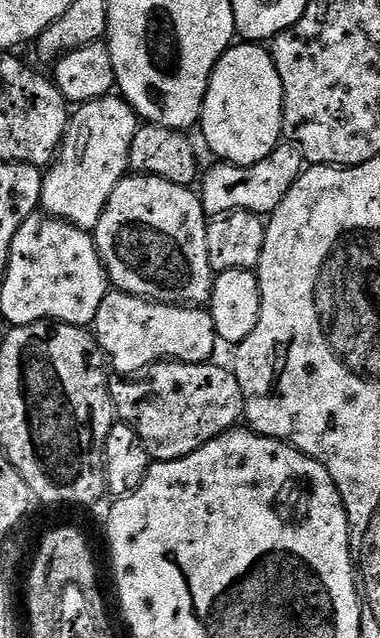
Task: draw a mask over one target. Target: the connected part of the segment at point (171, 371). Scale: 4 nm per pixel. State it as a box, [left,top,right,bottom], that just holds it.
[112,360,244,461]

